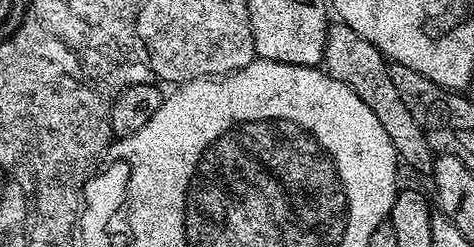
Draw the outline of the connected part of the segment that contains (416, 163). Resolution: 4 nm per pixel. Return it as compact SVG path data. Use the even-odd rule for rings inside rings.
M331 23L327 26L327 38L325 39L325 51L323 52L322 68L330 77L345 83L365 103L365 107L377 115L381 127L385 127L385 135L395 148L396 158L415 169L430 170L433 165L433 154L421 127L409 115L399 93L395 90L393 79L389 79L389 62L380 49L369 39L361 39L353 27L342 23Z

